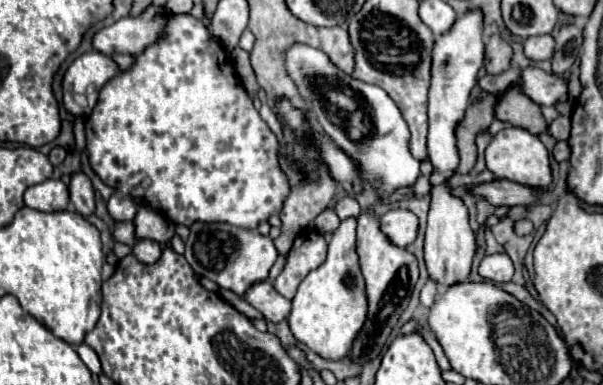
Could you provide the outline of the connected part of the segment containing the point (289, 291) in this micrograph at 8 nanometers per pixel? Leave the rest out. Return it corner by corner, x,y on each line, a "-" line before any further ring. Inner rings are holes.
313,228
301,230
293,242
293,248
287,254
281,274
273,282
275,290
281,296
285,296
287,300
291,300
295,296
301,280
311,270
319,268
323,264
325,256
327,256
327,242
325,242
323,234

